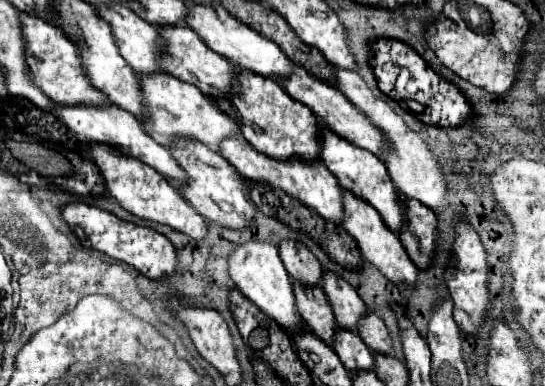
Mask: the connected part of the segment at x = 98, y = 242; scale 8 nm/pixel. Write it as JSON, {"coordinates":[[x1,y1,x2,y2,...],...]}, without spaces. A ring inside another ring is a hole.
{"coordinates":[[68,203,60,207,60,217,68,223,70,231,80,239,82,245,102,251,112,259,124,261,136,267,140,273,144,273,150,279,160,279,174,273,176,253,172,249,172,243,154,229,140,227,130,221,122,221,108,211,94,205,86,205,86,203]]}

